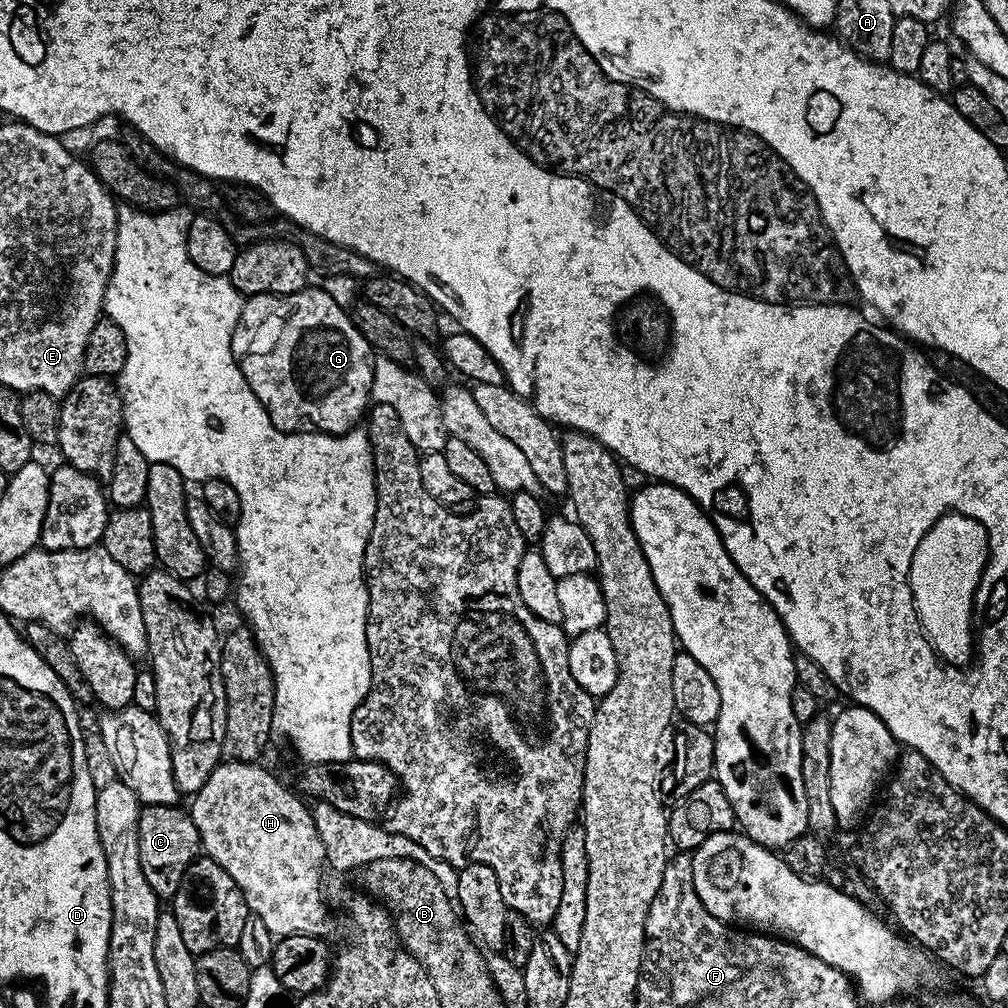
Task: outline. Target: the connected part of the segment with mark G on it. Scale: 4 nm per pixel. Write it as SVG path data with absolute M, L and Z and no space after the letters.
M315 286L285 296L267 292L247 297L232 335L232 353L250 390L254 390L258 402L270 414L270 422L283 432L315 430L341 436L361 423L369 407L374 367L372 347L362 338L346 308L330 293Z

